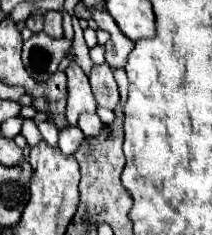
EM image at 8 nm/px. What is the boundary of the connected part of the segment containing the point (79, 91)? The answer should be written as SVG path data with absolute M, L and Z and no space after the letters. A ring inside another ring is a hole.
M70 62L66 68L68 76L68 104L66 104L66 118L71 125L76 125L80 114L96 112L96 100L90 90L90 82L84 76L82 68L76 62Z

